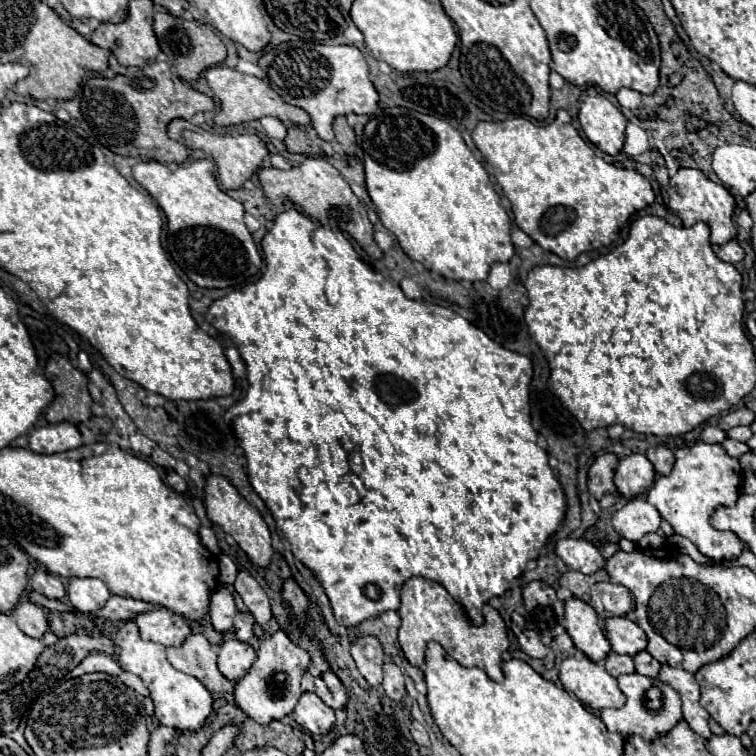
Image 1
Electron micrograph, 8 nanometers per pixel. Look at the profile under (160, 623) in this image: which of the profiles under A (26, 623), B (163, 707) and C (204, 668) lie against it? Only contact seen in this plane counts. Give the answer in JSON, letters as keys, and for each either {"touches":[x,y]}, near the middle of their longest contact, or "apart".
{"A":"apart","B":{"touches":[146,639]},"C":{"touches":[180,644]}}

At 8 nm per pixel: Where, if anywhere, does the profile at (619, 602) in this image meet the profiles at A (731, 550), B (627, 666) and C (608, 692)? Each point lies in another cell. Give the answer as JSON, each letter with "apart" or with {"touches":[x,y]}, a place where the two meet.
{"A":"apart","B":"apart","C":"apart"}

